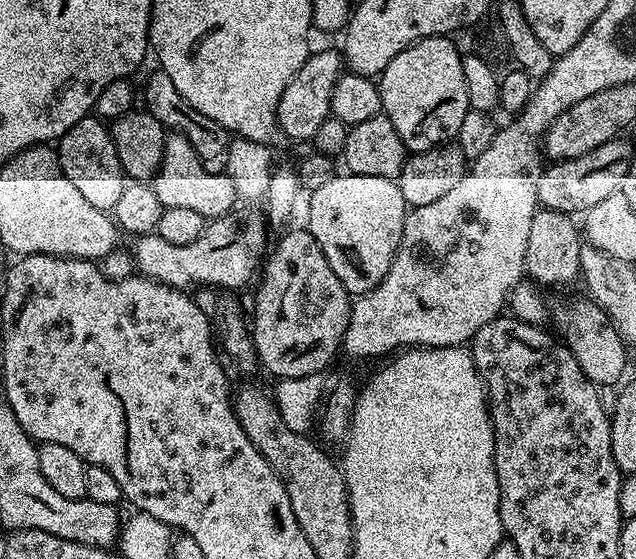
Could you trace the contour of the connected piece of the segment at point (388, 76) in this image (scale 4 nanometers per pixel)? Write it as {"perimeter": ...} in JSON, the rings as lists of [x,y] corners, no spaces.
{"perimeter":[[[428,36],[419,40],[402,50],[378,77],[383,115],[390,118],[409,153],[425,152],[455,141],[470,111],[466,74],[462,74],[464,56],[452,40],[455,39],[448,36]]]}

